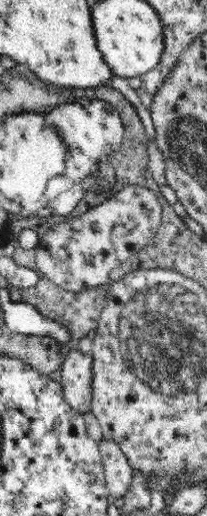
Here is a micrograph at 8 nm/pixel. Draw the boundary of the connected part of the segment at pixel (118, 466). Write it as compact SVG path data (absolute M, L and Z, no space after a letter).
M103 439L98 444L109 496L115 500L122 499L129 490L134 471L127 462L126 454L114 442Z

